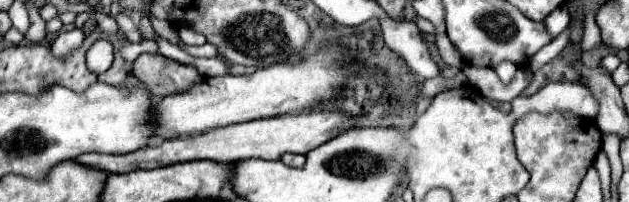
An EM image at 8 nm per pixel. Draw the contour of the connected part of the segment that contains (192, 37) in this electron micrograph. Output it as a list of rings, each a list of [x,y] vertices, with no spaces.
[[[180,27],[180,29],[178,29],[178,35],[180,35],[180,39],[182,39],[184,43],[188,43],[188,45],[204,45],[204,43],[206,43],[204,35],[192,31],[190,27]]]

